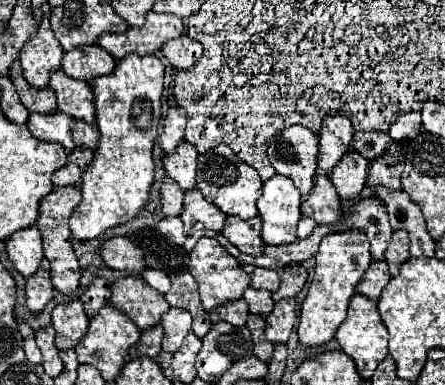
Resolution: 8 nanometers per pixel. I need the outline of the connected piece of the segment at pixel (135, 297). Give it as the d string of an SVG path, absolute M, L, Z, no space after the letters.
M123 276L113 282L111 304L127 314L139 330L159 324L161 316L169 310L163 294L151 288L141 276Z

